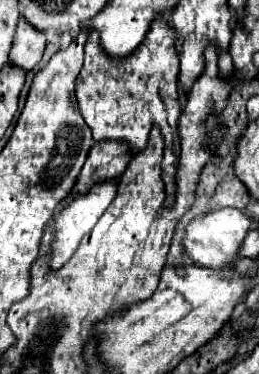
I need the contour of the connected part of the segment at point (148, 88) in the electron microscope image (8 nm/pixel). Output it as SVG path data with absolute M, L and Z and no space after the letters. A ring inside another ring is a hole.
M157 17L153 21L153 29L149 37L145 37L145 45L133 53L133 57L125 57L125 61L109 61L105 53L101 53L99 37L93 31L85 45L85 65L79 73L79 81L75 87L77 103L85 123L93 131L95 141L123 141L127 143L131 153L137 153L147 144L149 133L154 125L159 125L161 137L165 141L163 151L163 183L165 183L165 209L175 205L175 175L179 163L179 125L177 119L181 115L179 93L177 93L177 73L179 61L173 41L173 29Z

